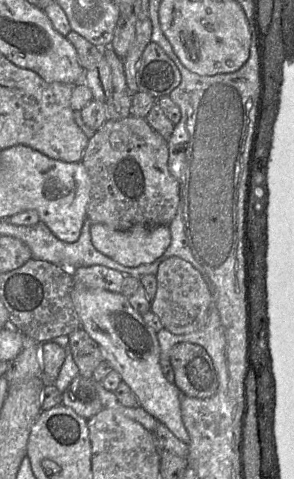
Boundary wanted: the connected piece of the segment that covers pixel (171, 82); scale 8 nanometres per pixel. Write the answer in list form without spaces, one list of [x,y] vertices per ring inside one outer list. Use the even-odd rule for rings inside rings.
[[[151,41],[137,64],[138,92],[145,92],[159,99],[168,96],[180,81],[181,75],[175,63],[157,43]]]

